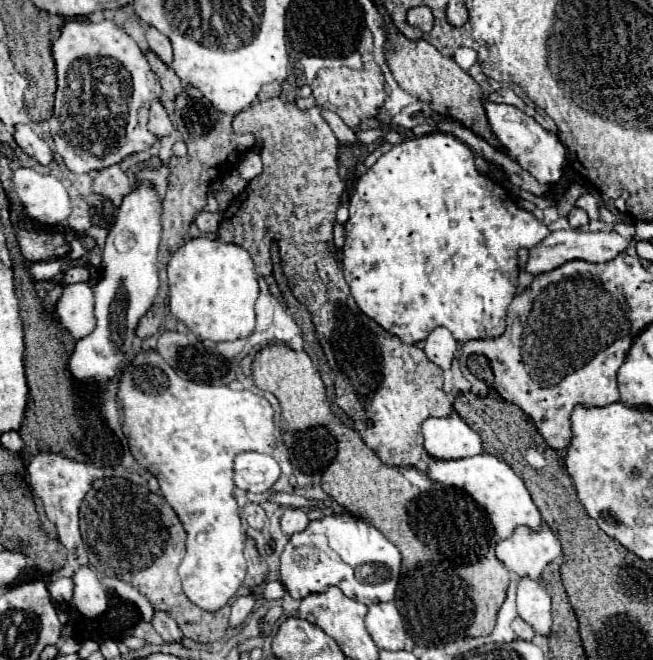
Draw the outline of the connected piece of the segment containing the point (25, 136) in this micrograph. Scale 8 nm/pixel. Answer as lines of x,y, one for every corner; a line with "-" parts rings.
19,124
15,126
15,140
17,144
31,156
35,158
41,166
49,166
53,162
53,152
51,148
47,146
47,142
43,138
39,138
31,126
27,124

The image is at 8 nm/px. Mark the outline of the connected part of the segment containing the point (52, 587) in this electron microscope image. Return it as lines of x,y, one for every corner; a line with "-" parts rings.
59,578
51,580
48,583
47,588
53,600
57,600
57,602
71,602
75,584
73,584
71,578

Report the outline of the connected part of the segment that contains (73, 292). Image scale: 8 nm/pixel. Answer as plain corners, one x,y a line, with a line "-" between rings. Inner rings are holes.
69,284
65,286
59,302
57,314
61,324
71,332
75,340
85,338
95,328
93,316
93,292
89,284

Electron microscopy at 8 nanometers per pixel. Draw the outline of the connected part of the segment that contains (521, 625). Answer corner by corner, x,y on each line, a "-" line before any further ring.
515,618
511,622
511,628
517,634
517,638
521,638
521,640
533,640
533,636
535,636
533,628
529,628
529,624
525,624
521,618

